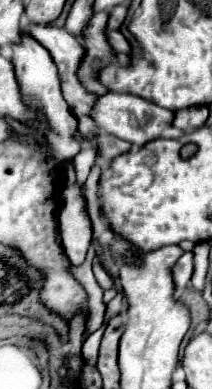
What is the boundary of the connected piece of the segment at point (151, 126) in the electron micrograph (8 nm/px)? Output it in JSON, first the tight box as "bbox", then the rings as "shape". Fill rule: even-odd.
{"bbox":[92,92,174,146],"shape":[[[108,92],[108,94],[100,96],[100,102],[94,106],[92,118],[102,132],[108,132],[120,140],[128,140],[134,146],[144,146],[144,144],[158,140],[162,136],[162,132],[172,124],[174,112],[164,110],[164,108],[160,108],[160,106],[140,98],[140,96]]]}

